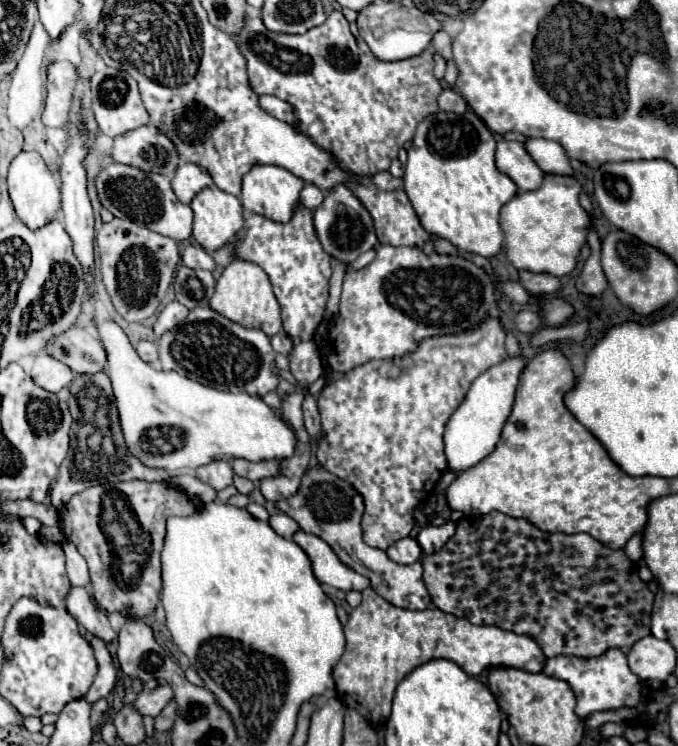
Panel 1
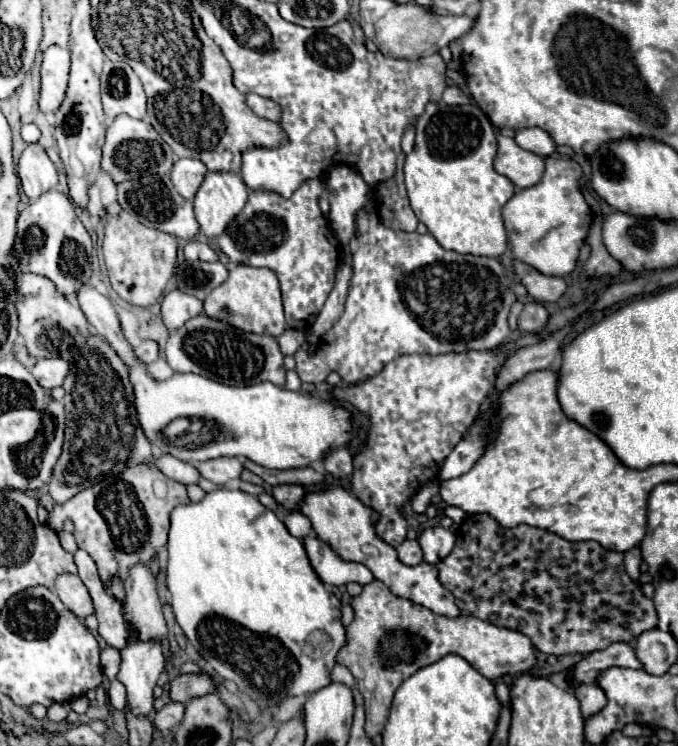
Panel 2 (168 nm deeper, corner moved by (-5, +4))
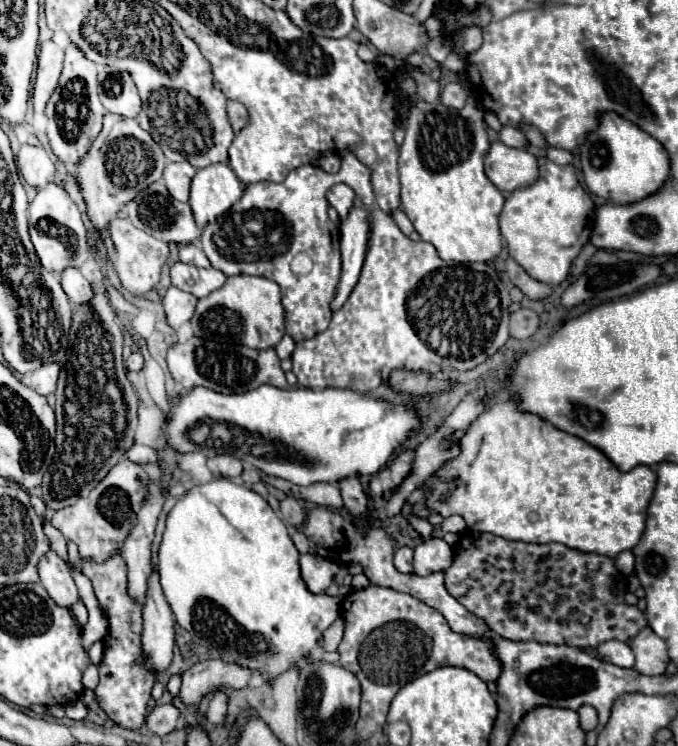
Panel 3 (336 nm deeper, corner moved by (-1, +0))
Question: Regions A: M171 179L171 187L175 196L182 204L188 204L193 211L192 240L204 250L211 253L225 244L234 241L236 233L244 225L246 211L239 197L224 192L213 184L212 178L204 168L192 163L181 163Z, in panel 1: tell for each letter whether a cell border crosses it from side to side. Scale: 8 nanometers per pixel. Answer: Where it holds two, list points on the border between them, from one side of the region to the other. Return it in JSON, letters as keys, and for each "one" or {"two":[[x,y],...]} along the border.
{"A":{"two":[[212,184],[204,187],[189,204]]}}

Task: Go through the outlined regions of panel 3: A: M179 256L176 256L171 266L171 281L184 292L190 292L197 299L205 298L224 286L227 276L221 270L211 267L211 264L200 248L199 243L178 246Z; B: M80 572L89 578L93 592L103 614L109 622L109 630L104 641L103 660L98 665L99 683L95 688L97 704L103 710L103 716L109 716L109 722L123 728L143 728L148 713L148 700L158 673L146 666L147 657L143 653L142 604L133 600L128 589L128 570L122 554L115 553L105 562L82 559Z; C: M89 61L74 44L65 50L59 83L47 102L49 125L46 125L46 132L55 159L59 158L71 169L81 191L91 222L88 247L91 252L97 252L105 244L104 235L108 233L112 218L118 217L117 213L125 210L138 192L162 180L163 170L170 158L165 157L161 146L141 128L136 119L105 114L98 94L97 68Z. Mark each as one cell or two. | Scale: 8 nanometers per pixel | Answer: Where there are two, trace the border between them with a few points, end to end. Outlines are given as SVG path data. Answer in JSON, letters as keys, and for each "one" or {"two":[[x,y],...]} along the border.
{"A":{"two":[[176,259],[199,267],[210,267]]},"B":"one","C":{"two":[[105,114],[102,117],[101,128],[88,149],[74,166],[70,168]]}}

